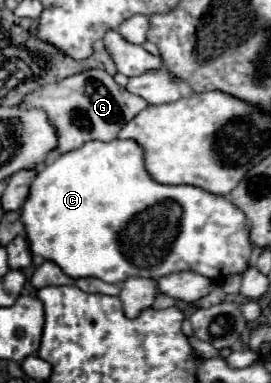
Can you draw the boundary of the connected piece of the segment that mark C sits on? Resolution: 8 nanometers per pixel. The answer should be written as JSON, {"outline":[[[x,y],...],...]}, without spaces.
{"outline":[[[114,139],[110,143],[88,141],[80,149],[62,153],[44,165],[34,177],[30,193],[20,209],[30,253],[60,265],[72,277],[100,277],[106,283],[122,283],[138,275],[160,279],[176,271],[196,271],[210,279],[224,279],[246,269],[252,253],[246,217],[228,199],[190,185],[160,185],[142,167],[142,149],[134,141]]]}

